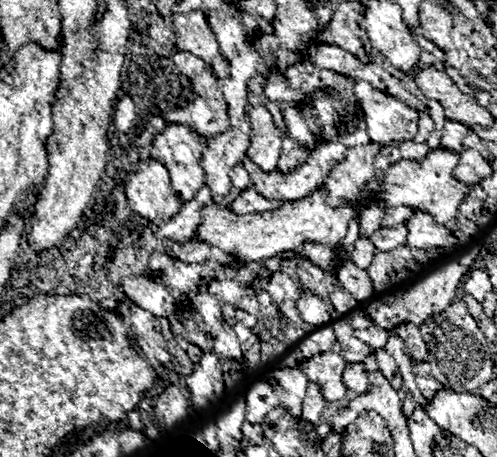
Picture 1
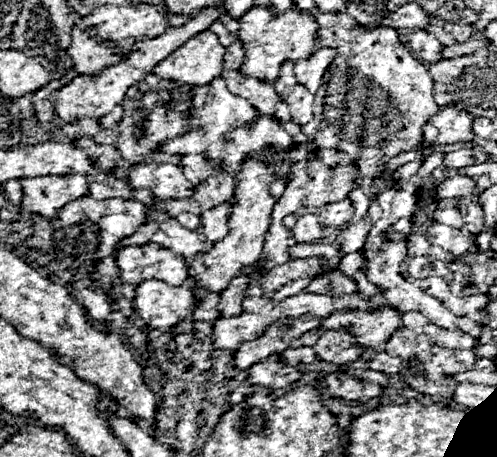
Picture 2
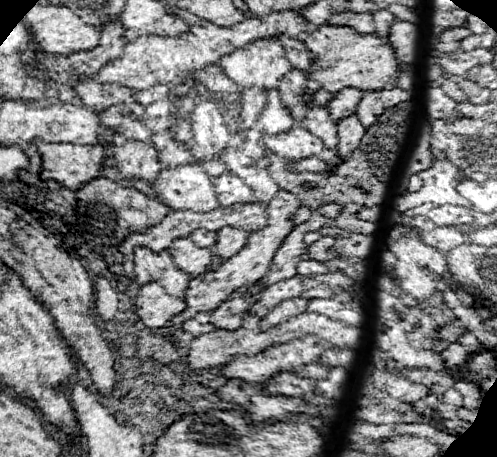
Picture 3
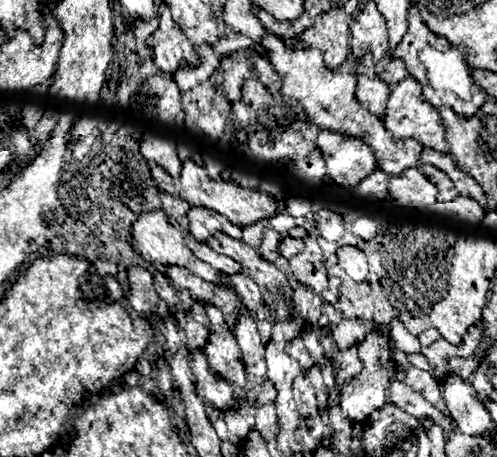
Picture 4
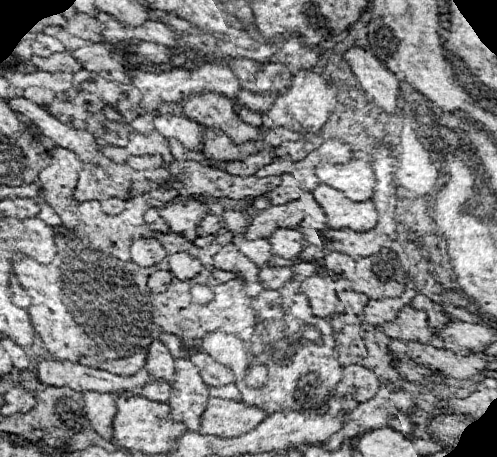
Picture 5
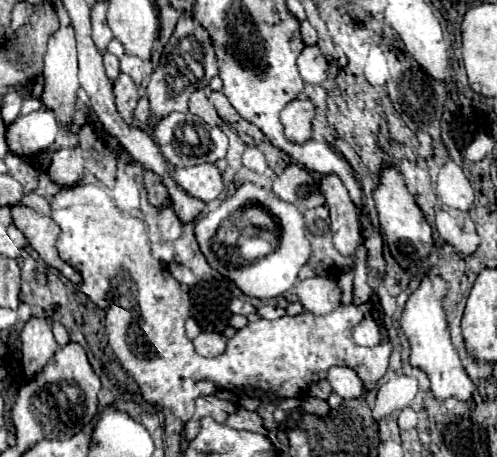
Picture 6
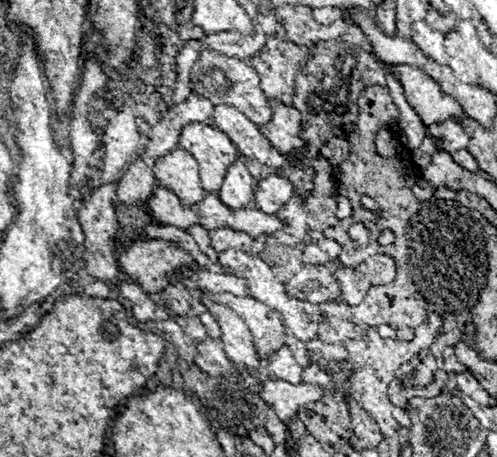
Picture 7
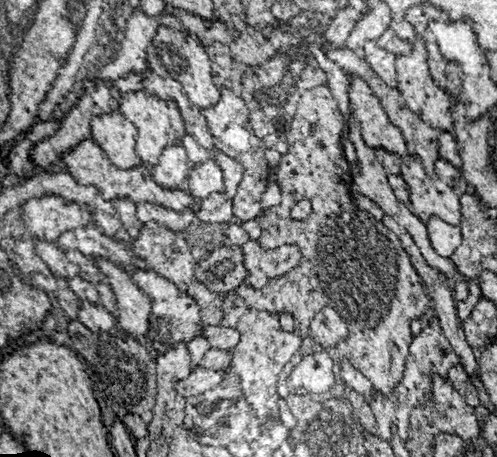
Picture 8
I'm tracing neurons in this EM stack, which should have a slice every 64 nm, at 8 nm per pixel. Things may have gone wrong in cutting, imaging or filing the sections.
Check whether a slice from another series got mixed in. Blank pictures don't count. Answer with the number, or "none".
6

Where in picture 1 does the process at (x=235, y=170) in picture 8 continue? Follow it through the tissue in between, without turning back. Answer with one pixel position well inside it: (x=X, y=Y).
(x=293, y=155)

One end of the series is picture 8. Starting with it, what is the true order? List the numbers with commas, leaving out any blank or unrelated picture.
8, 7, 5, 4, 3, 2, 1

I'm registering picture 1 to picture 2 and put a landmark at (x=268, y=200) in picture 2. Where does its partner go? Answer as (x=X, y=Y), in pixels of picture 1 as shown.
(x=288, y=242)

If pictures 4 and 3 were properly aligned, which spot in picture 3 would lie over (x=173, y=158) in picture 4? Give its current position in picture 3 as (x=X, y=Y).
(x=173, y=305)

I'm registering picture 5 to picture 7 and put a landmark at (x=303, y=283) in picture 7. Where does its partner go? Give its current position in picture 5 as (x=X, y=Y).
(x=202, y=201)

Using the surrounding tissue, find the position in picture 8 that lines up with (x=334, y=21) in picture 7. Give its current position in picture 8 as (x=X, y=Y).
(x=291, y=21)

